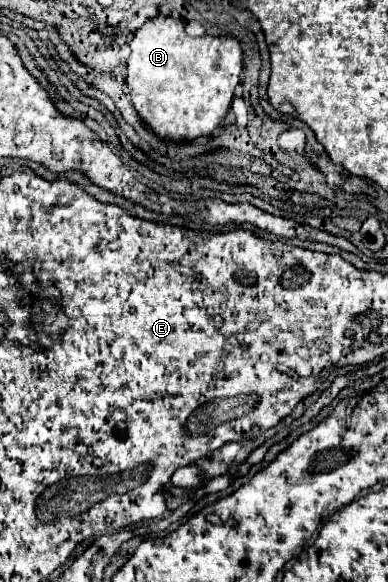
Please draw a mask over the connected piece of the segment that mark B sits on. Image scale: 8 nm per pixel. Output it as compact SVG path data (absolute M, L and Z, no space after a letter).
M156 16L130 42L126 84L142 122L158 138L184 144L214 134L230 110L242 68L244 56L238 40L230 36L192 38L184 32L182 20Z

